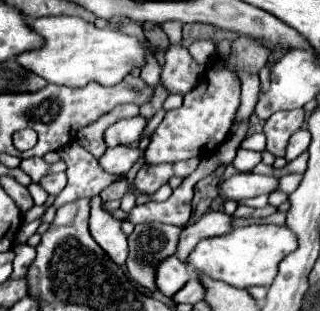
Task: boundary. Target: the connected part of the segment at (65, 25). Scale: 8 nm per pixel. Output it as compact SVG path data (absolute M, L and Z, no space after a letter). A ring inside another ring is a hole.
M76 16L36 18L28 20L28 26L44 40L44 44L18 54L16 62L50 84L78 88L94 80L102 86L114 86L122 82L132 68L144 66L144 44L132 36L120 34L118 30L98 30L94 24L88 24Z

